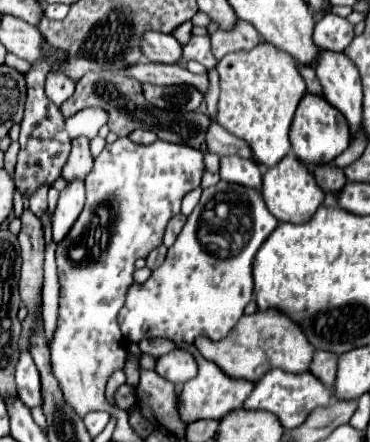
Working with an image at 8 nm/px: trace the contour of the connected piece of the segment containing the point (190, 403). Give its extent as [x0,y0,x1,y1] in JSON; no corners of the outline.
[176,343,252,423]

